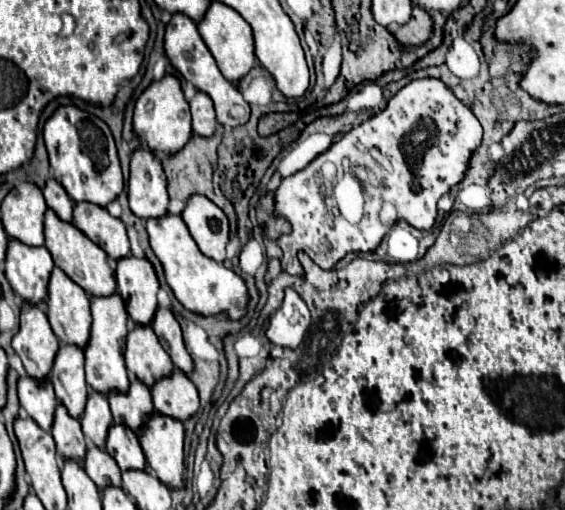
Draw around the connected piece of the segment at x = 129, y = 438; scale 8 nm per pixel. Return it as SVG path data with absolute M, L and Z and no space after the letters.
M112 426L108 432L106 452L116 460L120 470L146 470L146 458L134 432L126 426Z

